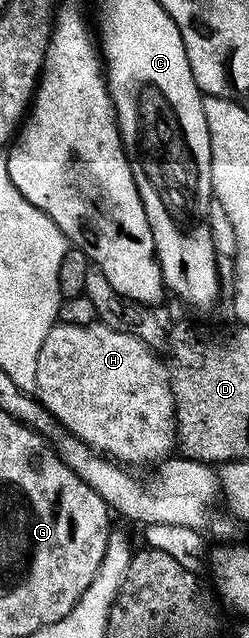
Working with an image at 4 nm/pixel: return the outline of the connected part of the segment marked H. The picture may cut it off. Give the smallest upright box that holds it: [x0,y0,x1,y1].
[35,322,177,462]

